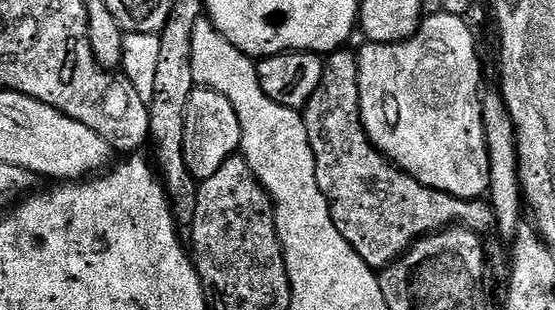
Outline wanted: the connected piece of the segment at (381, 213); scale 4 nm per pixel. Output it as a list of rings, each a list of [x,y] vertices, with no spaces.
[[[343,48],[325,55],[326,67],[320,88],[312,94],[312,100],[308,100],[304,108],[308,142],[312,144],[312,156],[316,160],[316,180],[320,184],[320,192],[324,192],[328,200],[332,220],[336,228],[340,228],[340,236],[344,236],[344,240],[348,240],[348,244],[356,248],[364,264],[368,264],[375,272],[381,272],[393,262],[397,262],[411,245],[423,236],[433,236],[454,227],[472,230],[479,236],[486,236],[489,230],[493,231],[496,227],[496,216],[489,201],[457,198],[428,188],[416,181],[411,174],[405,174],[370,143],[370,138],[362,126],[358,59],[348,51],[349,49]]]

